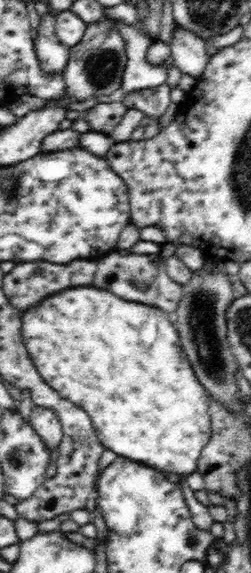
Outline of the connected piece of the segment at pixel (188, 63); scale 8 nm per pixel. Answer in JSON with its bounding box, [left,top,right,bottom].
[169,24,211,79]

